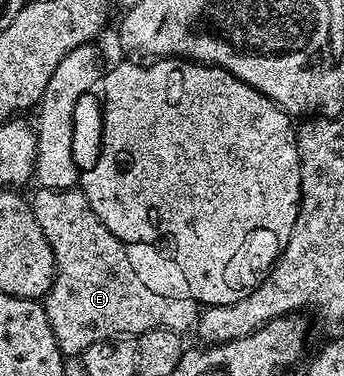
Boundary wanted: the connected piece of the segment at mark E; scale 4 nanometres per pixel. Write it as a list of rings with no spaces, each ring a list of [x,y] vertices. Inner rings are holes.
[[[39,187],[36,192],[36,195],[30,196],[29,199],[31,211],[37,217],[37,225],[41,225],[55,258],[55,280],[52,281],[45,296],[45,306],[51,328],[64,356],[82,356],[83,351],[89,349],[89,345],[100,343],[102,339],[121,335],[138,337],[144,331],[158,327],[187,333],[190,327],[192,330],[198,324],[201,314],[200,304],[152,294],[135,278],[131,267],[127,266],[126,257],[124,259],[111,259],[107,255],[95,255],[95,251],[99,249],[99,243],[105,241],[105,237],[109,237],[109,229],[105,225],[101,225],[101,217],[97,217],[97,213],[93,213],[93,209],[87,198],[83,196],[82,190],[58,191],[48,187]]]

